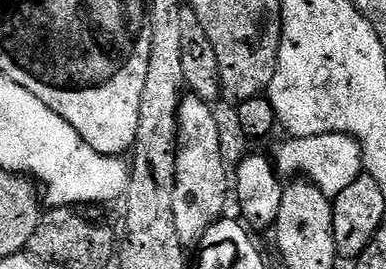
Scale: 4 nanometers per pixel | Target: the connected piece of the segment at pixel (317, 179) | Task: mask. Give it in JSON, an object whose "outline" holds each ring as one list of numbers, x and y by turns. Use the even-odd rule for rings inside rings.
{"outline":[[317,134,316,136,301,136,298,138,283,138,275,148,273,155,275,171,287,178,299,178,309,181,321,194,334,198,344,190,349,190,359,176,364,175,361,146,352,136,345,134]]}

